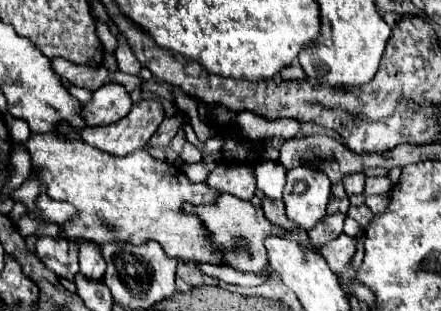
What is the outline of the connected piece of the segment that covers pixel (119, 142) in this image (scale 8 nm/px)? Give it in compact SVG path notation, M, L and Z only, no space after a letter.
M143 98L143 100L135 102L131 112L125 118L121 118L119 122L83 128L81 138L87 144L91 144L91 146L95 146L95 148L99 148L103 152L109 152L109 154L115 154L115 156L127 156L129 152L135 152L135 150L147 146L147 142L151 140L151 136L157 132L159 124L163 122L163 118L165 118L165 110L163 110L161 102L155 100L155 98Z

